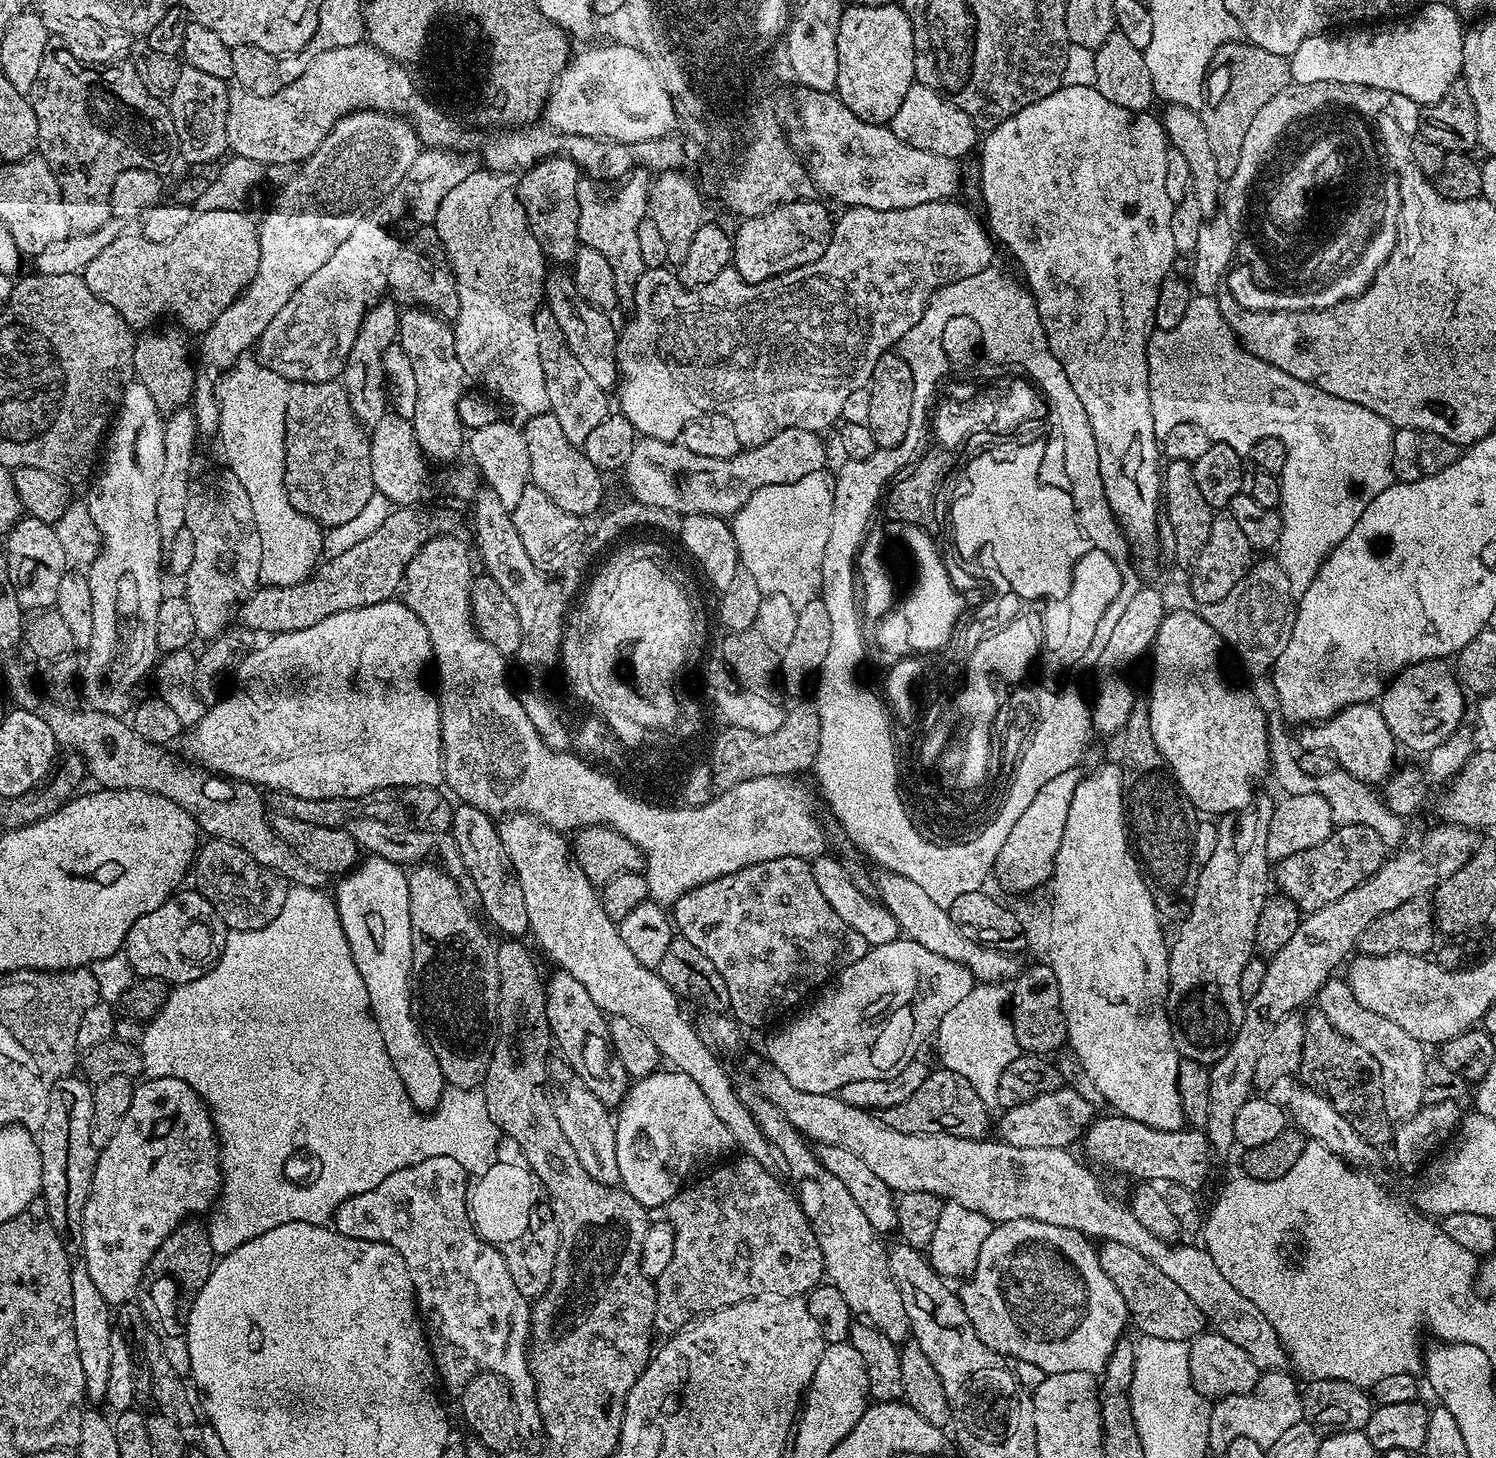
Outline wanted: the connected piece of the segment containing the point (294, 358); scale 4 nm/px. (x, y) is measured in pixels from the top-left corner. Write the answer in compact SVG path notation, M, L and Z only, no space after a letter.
M380 227L364 229L338 246L326 263L298 286L290 302L274 314L274 322L266 326L258 341L260 363L289 382L337 379L343 373L364 316L389 291L384 279L395 249L395 241Z

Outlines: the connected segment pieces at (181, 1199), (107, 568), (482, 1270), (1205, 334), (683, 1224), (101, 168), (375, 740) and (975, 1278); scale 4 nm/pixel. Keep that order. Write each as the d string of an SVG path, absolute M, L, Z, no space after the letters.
M154 1076L145 1079L143 1082L145 1084L137 1083L133 1087L130 1106L126 1110L126 1118L122 1118L122 1122L118 1122L118 1130L114 1130L114 1138L110 1138L110 1142L106 1142L106 1146L99 1149L94 1178L90 1186L90 1194L86 1198L86 1210L82 1218L82 1238L84 1239L82 1263L86 1266L86 1270L90 1270L90 1278L93 1280L94 1286L101 1292L102 1298L106 1298L106 1302L110 1306L119 1306L137 1299L142 1274L146 1270L154 1250L158 1250L158 1246L162 1246L162 1242L166 1242L168 1235L189 1218L199 1217L196 1215L199 1212L206 1211L211 1204L213 1207L217 1203L218 1193L222 1188L219 1158L220 1142L216 1134L216 1127L212 1124L212 1113L209 1112L204 1099L190 1086L186 1086L186 1082L182 1082L178 1078L158 1078Z
M129 382L124 386L124 393L120 399L120 407L116 409L114 417L114 427L111 429L110 437L112 441L107 441L106 452L108 448L108 461L104 464L104 469L100 472L100 477L96 480L96 485L92 488L92 493L86 497L88 513L90 518L100 527L100 538L102 547L100 553L96 556L96 561L87 569L86 575L90 582L90 594L94 598L94 634L90 634L90 642L86 649L88 661L85 659L82 664L82 696L86 701L87 707L105 712L111 716L124 716L129 711L133 703L134 696L131 696L132 687L143 678L144 675L153 671L154 665L158 660L158 649L156 647L156 627L158 626L158 606L162 599L160 592L160 568L162 572L162 545L159 538L157 521L157 497L158 480L162 478L162 465L166 462L166 446L164 445L164 421L165 417L154 406L154 398L150 398L150 390L142 386L139 382Z
M443 1156L442 1158L421 1158L415 1164L406 1166L402 1170L394 1170L394 1174L390 1174L390 1178L382 1178L382 1182L378 1182L378 1186L374 1186L374 1190L366 1190L366 1194L358 1194L354 1198L342 1202L342 1206L336 1211L334 1217L334 1227L343 1236L358 1238L359 1240L380 1240L383 1244L388 1244L394 1250L398 1250L398 1254L402 1254L402 1262L406 1262L406 1270L410 1270L410 1278L416 1291L416 1307L424 1325L426 1343L432 1354L432 1362L436 1366L436 1375L442 1381L443 1387L445 1384L446 1387L456 1390L462 1384L460 1376L471 1378L478 1375L479 1372L492 1372L494 1375L503 1378L510 1386L512 1400L516 1403L516 1423L519 1431L521 1433L528 1431L539 1433L542 1425L540 1423L540 1414L536 1410L536 1383L528 1365L530 1300L529 1297L521 1294L518 1286L514 1286L514 1278L510 1278L510 1270L506 1270L504 1255L494 1246L486 1243L476 1233L475 1228L472 1227L472 1218L468 1211L469 1192L469 1173L465 1172L462 1166L458 1166L458 1162L454 1162L454 1158L450 1158L449 1156Z
M1193 295L1190 306L1186 306L1186 314L1182 318L1182 322L1178 322L1170 330L1157 329L1153 331L1148 344L1147 366L1151 414L1154 417L1154 430L1157 439L1162 440L1179 423L1191 422L1202 426L1202 430L1206 430L1206 434L1213 442L1231 446L1241 454L1251 453L1253 444L1257 444L1259 440L1267 436L1278 438L1282 442L1282 446L1286 446L1286 466L1282 466L1279 473L1282 477L1280 482L1282 499L1278 511L1282 530L1274 549L1274 559L1282 566L1282 570L1286 570L1286 578L1290 578L1292 595L1299 598L1306 590L1306 586L1310 586L1310 582L1314 580L1314 574L1318 572L1322 562L1334 550L1334 546L1338 546L1338 542L1342 542L1342 538L1346 538L1346 534L1350 534L1350 530L1354 526L1354 522L1358 522L1362 510L1366 510L1366 506L1370 506L1370 502L1374 502L1374 498L1378 498L1378 494L1382 494L1382 490L1386 490L1394 483L1392 463L1390 462L1390 454L1394 450L1394 438L1392 437L1394 426L1390 422L1386 422L1386 418L1374 414L1374 410L1366 410L1354 402L1346 402L1346 398L1334 398L1334 394L1326 394L1326 390L1322 390L1317 384L1307 384L1290 374L1286 374L1286 370L1278 370L1278 366L1270 366L1270 362L1262 362L1262 358L1258 358L1253 352L1249 352L1236 339L1228 323L1224 321L1224 315L1220 312L1220 305L1211 296Z
M749 1158L739 1159L729 1164L717 1163L713 1172L681 1187L665 1207L664 1214L674 1234L674 1250L666 1269L654 1280L653 1329L659 1335L672 1335L693 1318L743 1300L755 1300L757 1296L803 1297L825 1279L816 1229L810 1220L808 1224L808 1216L792 1197L791 1190L772 1173L774 1171Z
M67 46L56 47L47 51L42 58L42 66L39 67L36 84L33 86L30 93L32 109L38 118L38 152L39 155L44 157L45 162L50 166L54 178L58 182L60 193L62 194L62 202L66 206L66 218L70 222L72 232L93 232L94 230L98 230L98 226L102 226L106 221L113 219L112 191L114 190L114 181L118 179L118 174L122 174L126 170L134 170L135 168L160 170L163 169L163 164L166 163L171 156L175 157L177 155L178 149L176 147L174 118L172 117L171 107L169 107L161 97L150 94L150 90L146 90L146 86L142 86L142 80L138 78L138 74L134 70L134 66L131 62L113 62L99 68L89 66L85 64L83 60L79 60Z
M399 599L383 600L374 606L362 606L358 610L342 610L330 614L326 618L322 618L322 622L314 622L314 626L306 626L306 630L294 630L293 632L277 632L271 638L265 639L261 648L256 648L247 653L242 661L242 673L244 677L240 680L240 689L237 692L229 694L225 700L220 700L216 705L209 707L205 711L204 717L196 724L191 725L188 736L188 752L193 761L199 767L207 770L209 773L217 776L227 776L230 780L244 780L247 784L255 784L264 790L275 790L277 792L289 792L290 794L298 794L298 798L334 798L335 800L357 800L359 796L365 796L371 792L377 792L380 788L436 788L444 778L444 751L442 750L442 738L440 737L440 701L435 695L432 696L424 689L424 671L429 671L430 665L433 663L432 643L430 642L430 634L426 630L426 626L422 622L422 618L418 618L418 614L414 614L414 610L410 610L408 605Z
M1011 1220L1005 1224L996 1224L992 1233L986 1238L986 1242L982 1243L976 1269L964 1285L966 1285L965 1288L959 1289L958 1295L978 1338L982 1338L982 1342L986 1342L986 1346L990 1346L990 1350L994 1350L1000 1356L1011 1358L1013 1361L1030 1362L1034 1366L1039 1366L1045 1374L1050 1376L1070 1374L1071 1372L1103 1373L1114 1346L1125 1335L1124 1327L1129 1327L1130 1324L1126 1302L1122 1302L1122 1294L1118 1294L1118 1286L1114 1286L1114 1282L1110 1282L1110 1278L1106 1278L1106 1270L1102 1270L1093 1241L1082 1235L1081 1232L1066 1230L1062 1226L1050 1226L1050 1222Z

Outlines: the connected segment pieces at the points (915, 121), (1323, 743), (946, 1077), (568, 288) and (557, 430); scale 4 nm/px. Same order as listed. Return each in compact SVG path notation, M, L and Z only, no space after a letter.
M913 83L912 88L906 90L906 98L902 98L902 106L898 106L898 114L894 114L890 127L898 138L902 138L902 142L918 146L918 150L930 150L930 154L942 154L951 160L964 158L978 144L976 123L945 96L930 90L925 84Z
M1375 703L1351 704L1335 712L1329 720L1303 725L1299 732L1298 744L1303 751L1330 753L1339 767L1369 786L1383 785L1397 767L1398 742L1390 734L1386 718L1382 718Z
M940 1066L929 1071L926 1082L906 1098L906 1102L898 1102L898 1106L883 1109L882 1119L890 1130L898 1130L902 1134L938 1134L945 1132L947 1136L961 1136L967 1140L983 1140L989 1135L989 1105L978 1098L978 1090L962 1078L962 1074L954 1074L954 1070Z
M564 270L549 271L544 282L544 300L558 321L558 326L566 338L566 346L570 346L570 354L578 358L588 375L597 386L606 390L617 387L620 379L620 368L616 364L616 342L618 339L617 325L612 325L612 316L600 308L590 306L582 294L574 286L571 275Z
M552 411L527 417L522 427L526 450L530 453L531 483L537 484L554 506L562 506L562 510L570 514L588 518L604 500L605 477L590 463L590 458L586 458L583 447L572 444L570 438L566 438Z

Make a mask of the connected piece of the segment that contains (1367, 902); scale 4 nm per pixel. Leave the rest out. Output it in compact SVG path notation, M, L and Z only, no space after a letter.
M1440 822L1437 828L1430 829L1413 848L1404 846L1393 851L1385 859L1384 865L1373 876L1354 886L1354 890L1307 913L1301 919L1290 942L1286 942L1286 946L1282 946L1282 950L1275 952L1268 960L1266 979L1258 989L1258 994L1246 1001L1242 1026L1238 1026L1238 1034L1230 1050L1226 1050L1226 1054L1208 1068L1210 1114L1206 1135L1213 1149L1220 1150L1236 1144L1234 1114L1238 1114L1242 1102L1253 1095L1254 1066L1258 1066L1258 1058L1266 1046L1266 1038L1270 1038L1272 1025L1277 1020L1293 1015L1300 1007L1303 1009L1309 1003L1307 1000L1311 996L1313 999L1320 987L1333 979L1335 972L1332 971L1349 959L1350 953L1357 947L1360 935L1364 933L1366 926L1370 926L1370 922L1374 922L1374 918L1384 912L1398 910L1402 902L1410 902L1410 898L1431 893L1444 880L1450 879L1471 857L1474 849L1472 836L1473 833L1460 824Z

